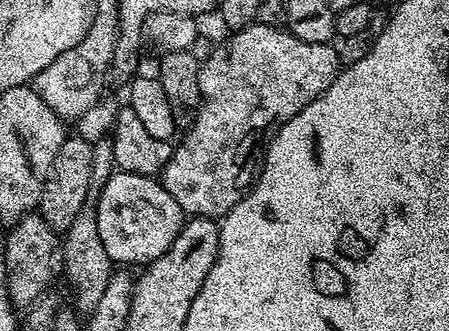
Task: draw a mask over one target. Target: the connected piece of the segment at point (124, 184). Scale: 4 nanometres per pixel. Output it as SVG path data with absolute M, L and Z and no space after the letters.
M116 170L106 180L97 200L98 235L113 263L147 264L162 256L174 244L180 227L186 221L184 209L166 192L163 181L134 172Z

